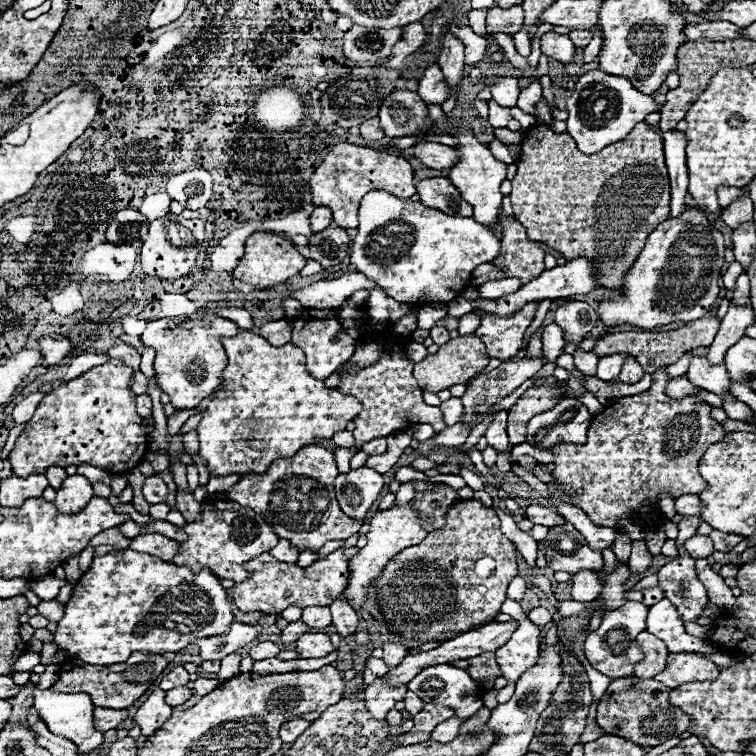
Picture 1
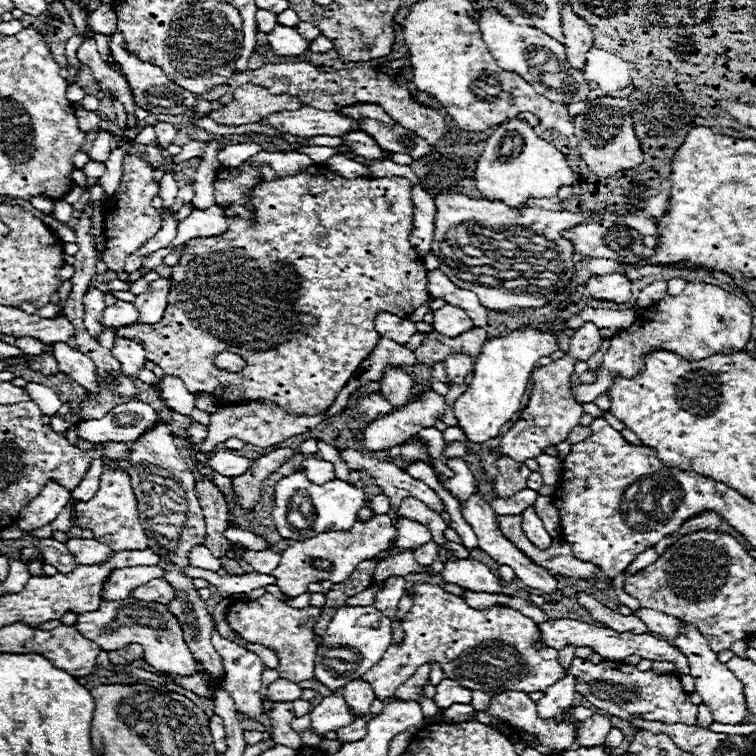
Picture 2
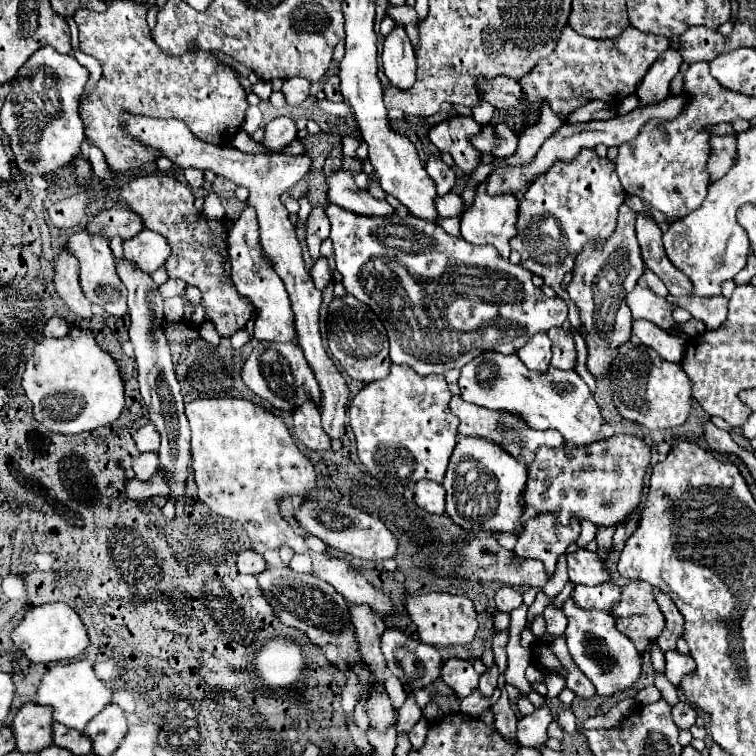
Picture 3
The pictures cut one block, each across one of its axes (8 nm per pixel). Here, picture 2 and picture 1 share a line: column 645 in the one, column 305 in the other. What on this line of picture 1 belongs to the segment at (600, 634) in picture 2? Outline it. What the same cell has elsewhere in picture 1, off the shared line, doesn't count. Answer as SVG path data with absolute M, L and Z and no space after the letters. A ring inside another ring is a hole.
M308 632L298 638L296 642L296 652L300 658L322 658L334 650L330 636L322 632Z

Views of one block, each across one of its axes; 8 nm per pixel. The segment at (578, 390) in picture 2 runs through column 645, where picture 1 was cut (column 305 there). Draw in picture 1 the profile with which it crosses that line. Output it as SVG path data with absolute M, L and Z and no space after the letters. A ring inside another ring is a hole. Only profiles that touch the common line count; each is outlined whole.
M304 308L302 314L294 320L294 330L292 330L292 344L300 346L306 354L306 370L310 376L316 380L326 380L330 374L334 374L346 360L352 358L356 340L350 338L340 322L336 320L336 312L330 310L308 310Z

